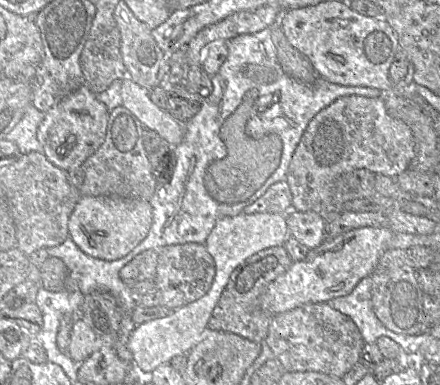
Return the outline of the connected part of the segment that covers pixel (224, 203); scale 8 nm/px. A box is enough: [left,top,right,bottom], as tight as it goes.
[45,27,381,346]

